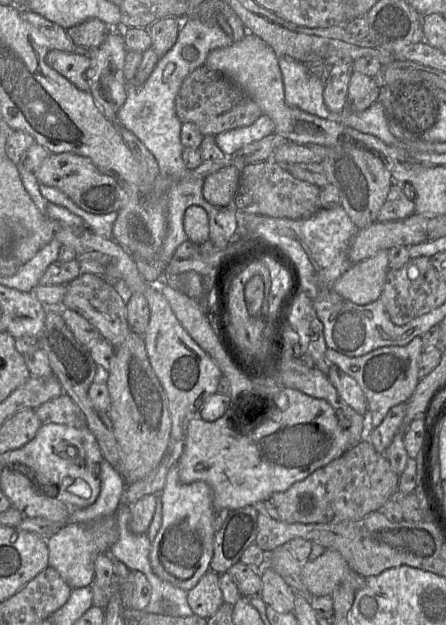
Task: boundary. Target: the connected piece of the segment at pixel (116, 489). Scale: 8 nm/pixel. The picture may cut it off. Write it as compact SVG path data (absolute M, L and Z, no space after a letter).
M105 459L101 462L100 483L100 494L96 501L88 507L72 509L70 519L81 519L88 524L116 514L126 483L120 472Z

